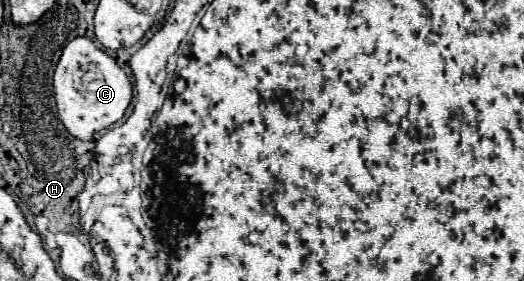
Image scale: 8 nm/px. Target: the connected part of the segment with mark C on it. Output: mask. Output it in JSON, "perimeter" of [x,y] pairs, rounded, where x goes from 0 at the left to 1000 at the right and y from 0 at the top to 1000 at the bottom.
{"perimeter":[[[149,128],[126,157],[107,228],[103,342],[111,413],[126,463],[149,498],[172,498],[237,413],[252,356],[252,299],[214,199],[187,171],[172,135]]]}

